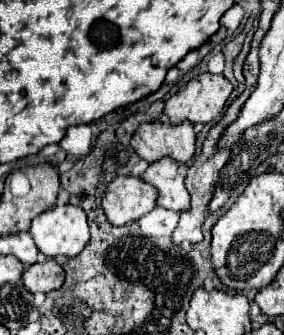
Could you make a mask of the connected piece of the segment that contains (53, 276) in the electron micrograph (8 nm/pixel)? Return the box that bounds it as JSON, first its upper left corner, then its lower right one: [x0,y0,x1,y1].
[23,259,65,293]

